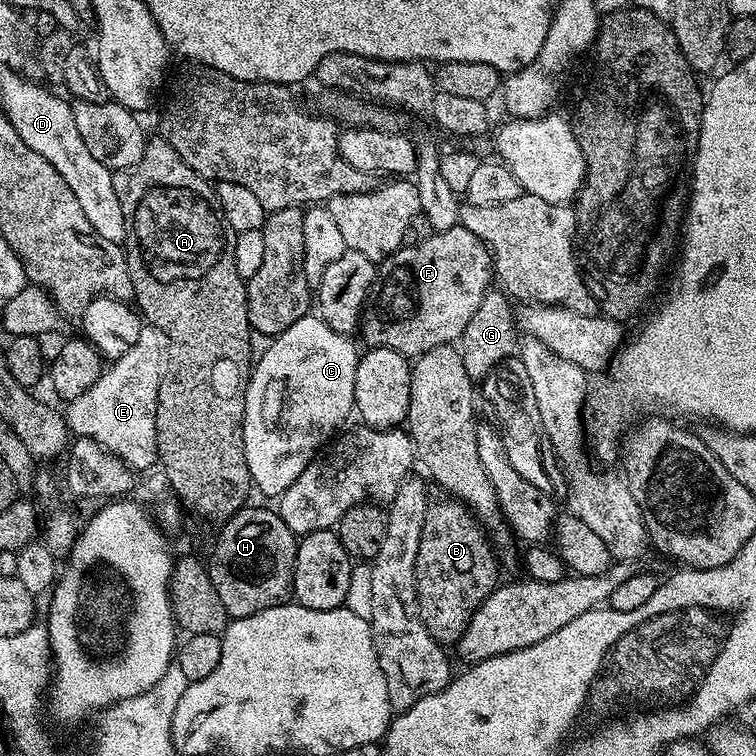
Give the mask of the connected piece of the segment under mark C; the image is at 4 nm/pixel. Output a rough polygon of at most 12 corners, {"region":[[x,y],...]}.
{"region":[[319,315],[259,353],[246,466],[280,497],[349,423],[358,351]]}

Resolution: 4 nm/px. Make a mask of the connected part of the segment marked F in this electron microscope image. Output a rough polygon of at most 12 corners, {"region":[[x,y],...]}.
{"region":[[457,226],[379,261],[368,348],[455,345],[493,284]]}

